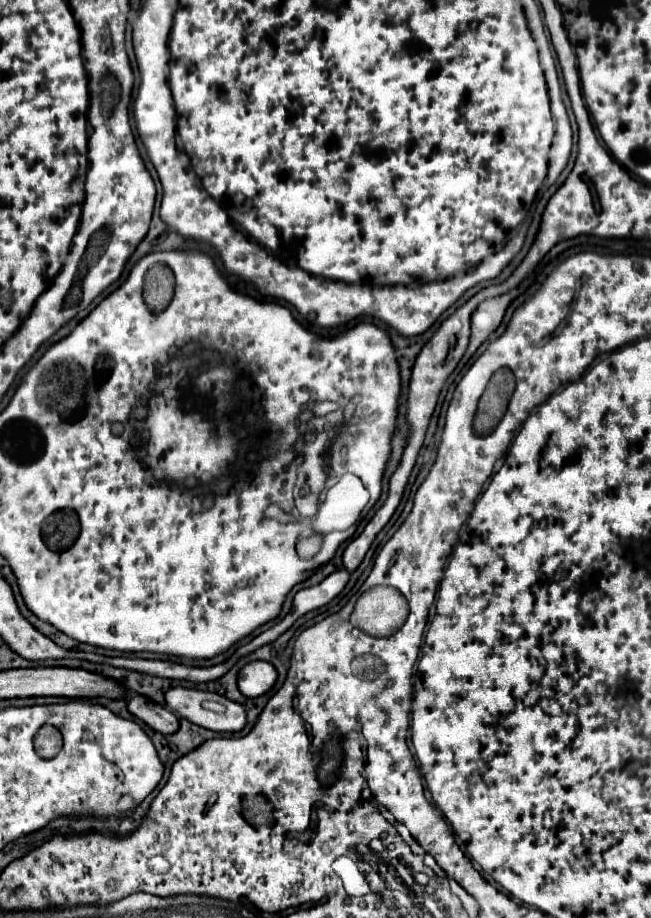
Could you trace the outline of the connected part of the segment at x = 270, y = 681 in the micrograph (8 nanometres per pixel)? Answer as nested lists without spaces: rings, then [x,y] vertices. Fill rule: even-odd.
[[[255,660],[245,664],[237,676],[239,690],[247,698],[257,698],[265,694],[275,684],[275,680],[277,680],[277,670],[273,668],[273,664],[265,660]]]

